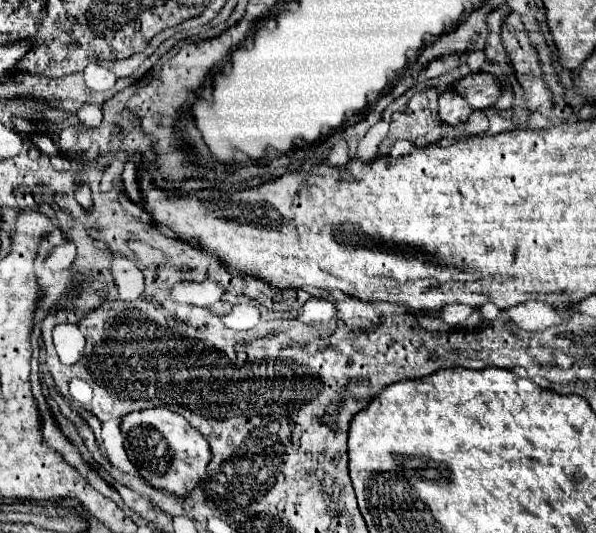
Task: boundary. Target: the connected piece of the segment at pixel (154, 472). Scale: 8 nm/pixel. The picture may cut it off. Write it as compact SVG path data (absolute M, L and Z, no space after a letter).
M162 407L126 415L122 419L122 435L128 459L140 477L152 487L170 491L176 497L186 497L192 489L198 487L212 459L212 451L204 435L200 435L200 431L196 431L182 415Z

